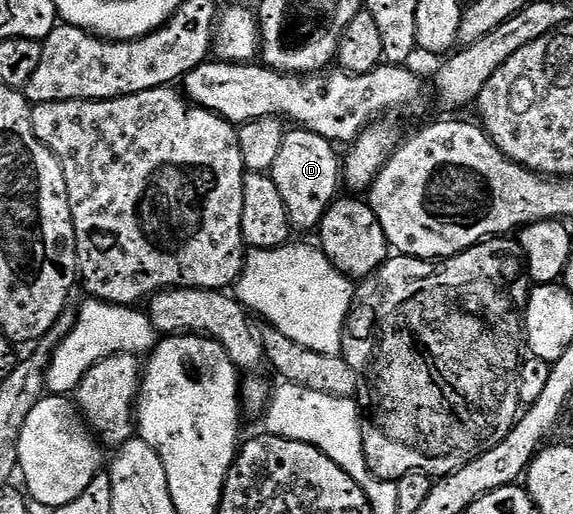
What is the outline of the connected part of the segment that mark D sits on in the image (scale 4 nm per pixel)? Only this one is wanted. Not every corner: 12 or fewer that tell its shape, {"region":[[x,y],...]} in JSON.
{"region":[[290,129],[271,177],[289,221],[316,231],[343,162],[310,130]]}

